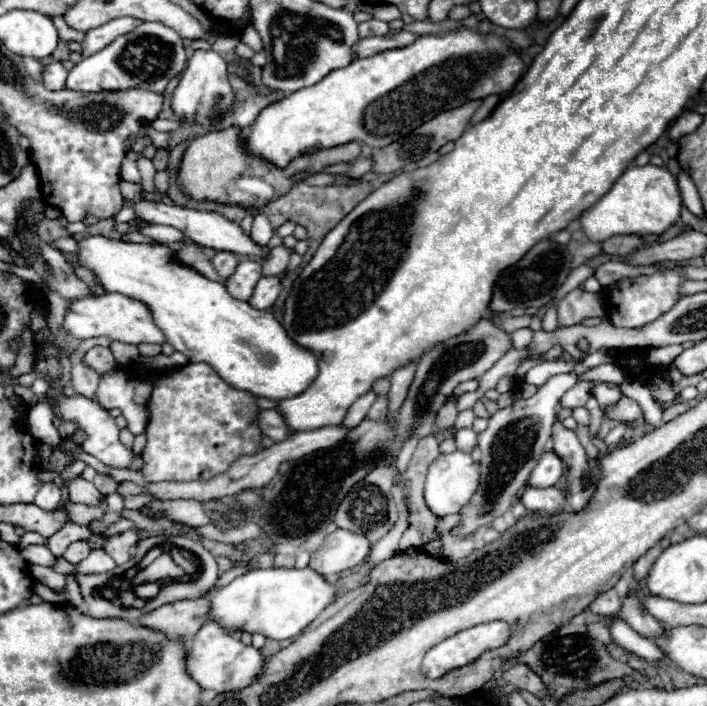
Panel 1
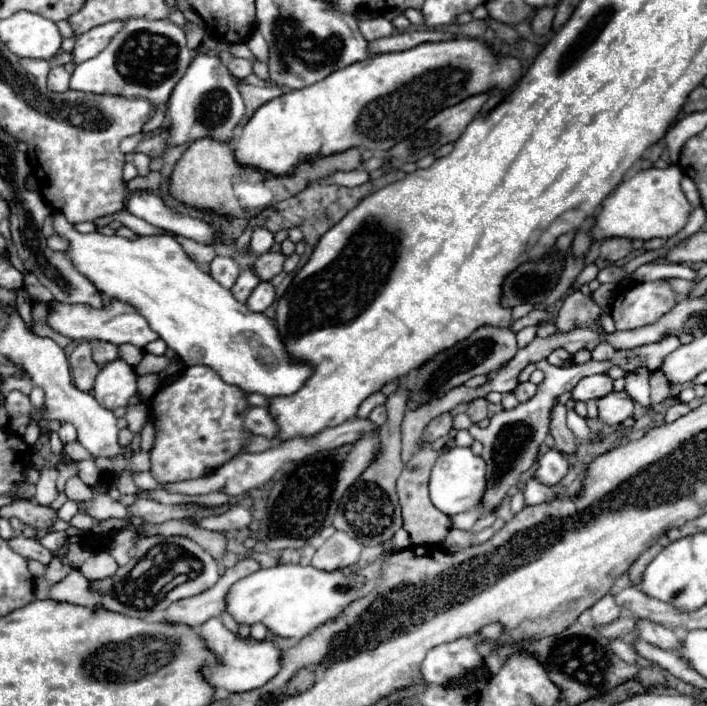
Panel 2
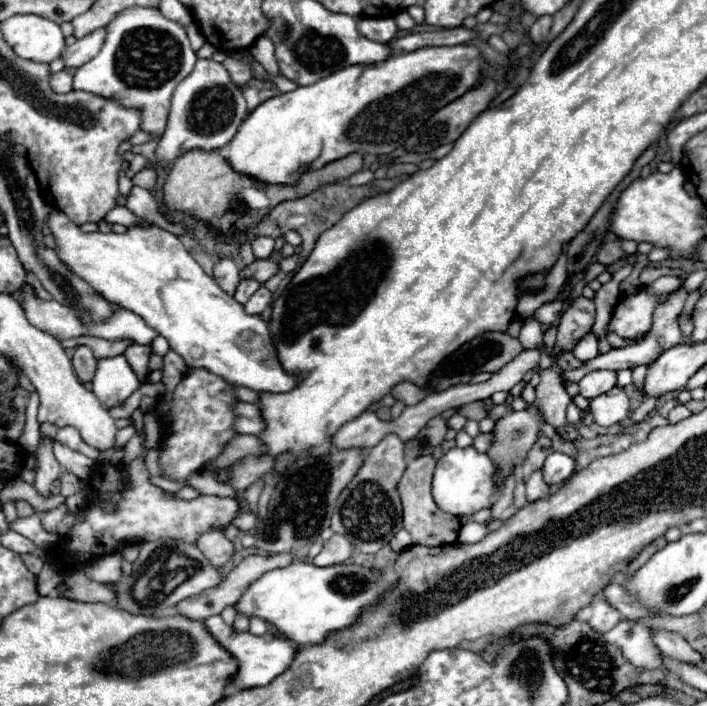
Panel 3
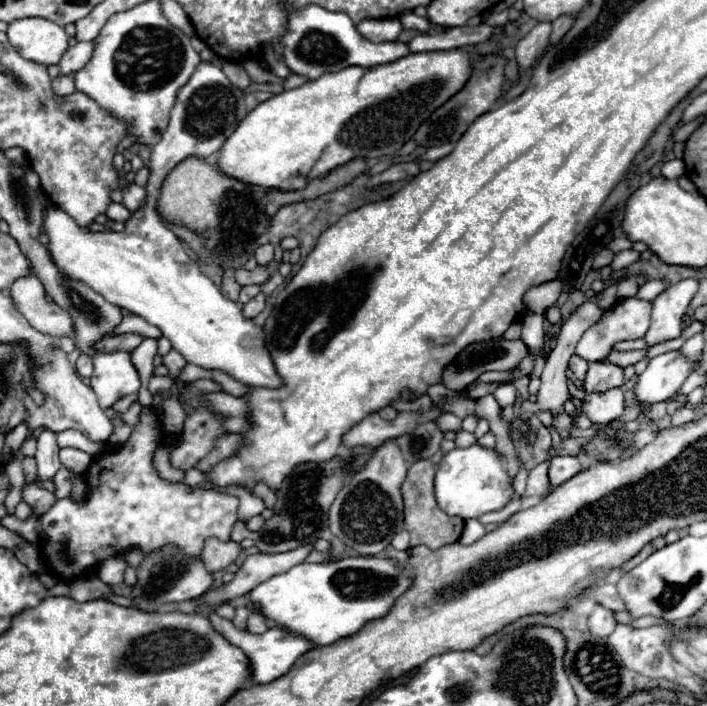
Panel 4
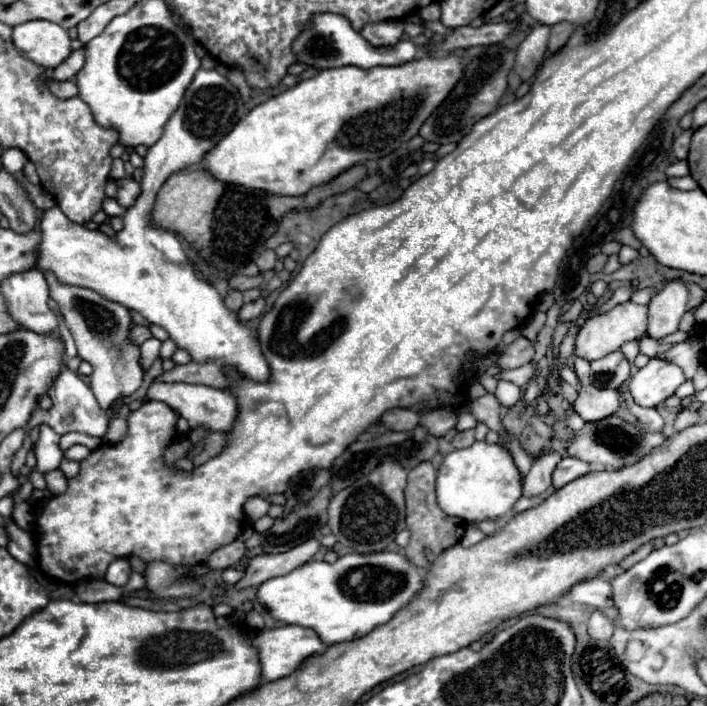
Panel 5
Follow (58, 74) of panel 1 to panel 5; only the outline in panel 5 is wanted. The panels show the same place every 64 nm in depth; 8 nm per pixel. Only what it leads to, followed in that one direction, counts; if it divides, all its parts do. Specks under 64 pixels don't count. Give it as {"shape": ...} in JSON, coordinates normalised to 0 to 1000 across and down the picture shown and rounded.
{"shape":[[[93,113],[93,116],[71,116],[71,130],[85,139],[85,142],[96,142],[102,136],[110,136],[110,125],[105,119],[105,113]]]}

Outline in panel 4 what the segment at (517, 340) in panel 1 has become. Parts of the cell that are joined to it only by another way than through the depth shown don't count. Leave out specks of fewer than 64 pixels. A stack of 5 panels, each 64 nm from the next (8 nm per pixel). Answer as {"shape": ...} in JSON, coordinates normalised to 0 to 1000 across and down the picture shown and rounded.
{"shape":[[[747,445],[738,456],[737,480],[750,493],[769,490],[769,445]]]}

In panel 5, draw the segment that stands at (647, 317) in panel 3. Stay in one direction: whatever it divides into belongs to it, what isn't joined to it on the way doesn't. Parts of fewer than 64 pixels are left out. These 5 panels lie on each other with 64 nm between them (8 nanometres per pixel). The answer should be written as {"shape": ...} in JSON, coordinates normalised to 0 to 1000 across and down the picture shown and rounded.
{"shape":[[[883,428],[854,445],[846,445],[846,448],[837,448],[832,450],[818,476],[815,476],[815,504],[826,507],[826,510],[846,510],[868,496],[874,496],[883,484],[888,482],[902,482],[914,473],[914,433],[902,433],[902,431],[894,431],[894,428]]]}

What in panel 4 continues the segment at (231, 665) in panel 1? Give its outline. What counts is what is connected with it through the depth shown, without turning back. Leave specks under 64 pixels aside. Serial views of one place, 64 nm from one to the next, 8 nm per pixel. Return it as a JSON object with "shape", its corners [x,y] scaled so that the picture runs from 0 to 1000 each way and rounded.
{"shape":[[[297,870],[294,873],[300,887],[320,901],[320,907],[325,907],[328,912],[339,915],[348,929],[354,932],[354,941],[356,941],[356,966],[362,969],[379,969],[396,958],[402,958],[402,952],[407,952],[407,946],[413,946],[413,941],[436,921],[444,918],[441,907],[430,907],[430,901],[419,901],[419,895],[407,895],[405,890],[382,890],[376,892],[373,898],[356,898],[351,892],[339,892],[334,890],[325,878],[320,875],[311,875],[308,870]]]}

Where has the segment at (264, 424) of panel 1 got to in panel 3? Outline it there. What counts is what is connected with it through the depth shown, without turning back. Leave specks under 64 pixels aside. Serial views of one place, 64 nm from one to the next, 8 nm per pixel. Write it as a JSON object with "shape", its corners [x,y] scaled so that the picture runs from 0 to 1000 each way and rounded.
{"shape":[[[331,569],[331,609],[337,615],[368,615],[373,598],[368,592],[368,578],[351,569]]]}

